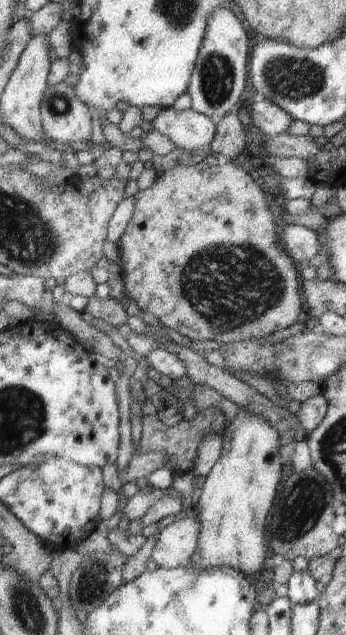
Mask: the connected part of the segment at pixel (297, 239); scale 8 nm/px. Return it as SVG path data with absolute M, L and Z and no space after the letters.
M286 225L280 229L281 246L295 263L309 262L319 252L319 238L314 229L301 225Z

